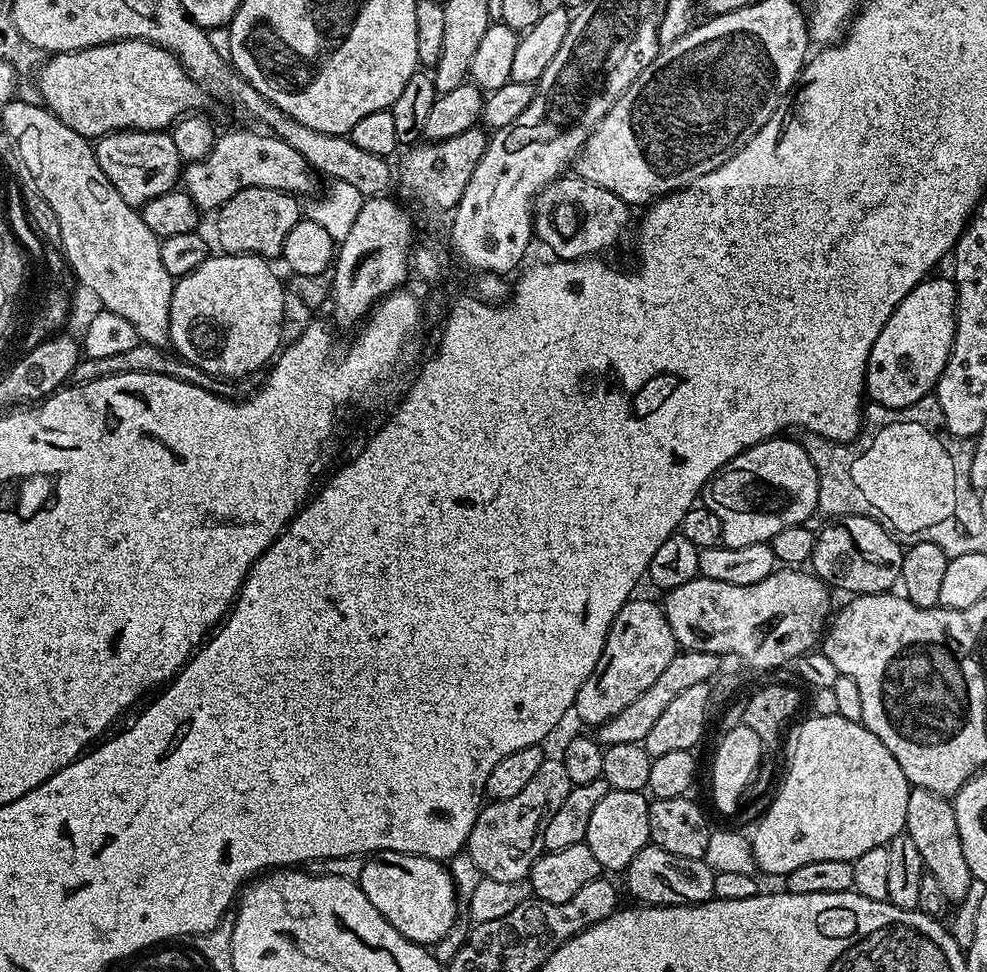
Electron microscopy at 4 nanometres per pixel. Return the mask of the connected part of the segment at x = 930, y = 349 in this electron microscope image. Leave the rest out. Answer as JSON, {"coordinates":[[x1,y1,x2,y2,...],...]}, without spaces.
{"coordinates":[[948,278,932,279,921,280,902,302,898,302,870,350,864,387,871,403,902,408,918,402,935,389,950,358,956,333,956,286]]}

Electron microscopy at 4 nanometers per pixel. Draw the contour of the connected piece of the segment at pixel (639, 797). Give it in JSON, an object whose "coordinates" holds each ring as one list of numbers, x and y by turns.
{"coordinates":[[609,790,606,798,598,802,598,807,592,811,590,823,586,826,586,838,590,854,598,858,601,869,608,868,616,874,623,873,628,863,648,845,650,834,650,814,648,813,649,797,644,792,630,790]]}

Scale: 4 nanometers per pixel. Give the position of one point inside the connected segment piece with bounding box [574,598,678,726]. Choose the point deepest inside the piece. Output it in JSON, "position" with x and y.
{"position":[639,645]}

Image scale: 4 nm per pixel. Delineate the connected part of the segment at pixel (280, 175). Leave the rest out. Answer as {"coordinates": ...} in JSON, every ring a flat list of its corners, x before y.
{"coordinates":[[236,128,233,132,221,131,210,154,183,169,183,191,190,194,197,208,219,210,243,188,269,188,301,194,315,186,317,177,313,169,305,162,304,156,294,150,294,146,286,146,286,142,282,142,275,134,259,131,247,132,244,128]]}

